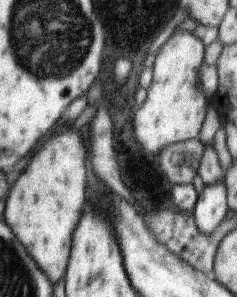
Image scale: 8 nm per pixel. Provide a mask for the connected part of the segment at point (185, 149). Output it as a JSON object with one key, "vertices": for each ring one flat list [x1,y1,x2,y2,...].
{"vertices":[[200,139,165,145,159,152,159,164,171,184,191,183,198,172,205,144]]}

